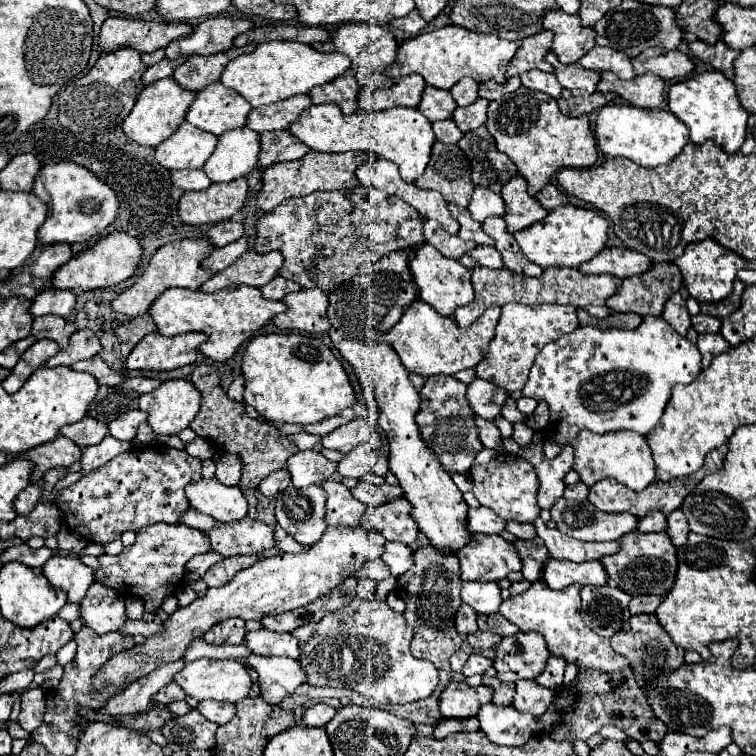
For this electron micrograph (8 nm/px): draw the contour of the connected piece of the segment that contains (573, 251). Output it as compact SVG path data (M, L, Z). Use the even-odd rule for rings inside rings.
M567 204L567 206L551 210L543 220L539 220L537 224L525 230L515 232L513 236L519 242L525 256L531 262L539 264L541 268L549 268L549 266L579 268L583 262L589 262L605 248L607 232L609 232L609 222L605 220L601 212Z

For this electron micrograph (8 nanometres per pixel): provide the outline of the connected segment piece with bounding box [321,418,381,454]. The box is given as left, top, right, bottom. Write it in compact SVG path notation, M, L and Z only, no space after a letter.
M355 418L339 428L335 428L331 434L327 434L321 444L331 450L339 450L341 454L349 454L357 444L369 442L373 448L381 448L381 434L377 428L369 428L369 422L365 418Z

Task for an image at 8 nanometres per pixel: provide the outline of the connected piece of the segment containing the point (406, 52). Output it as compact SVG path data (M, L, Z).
M445 26L439 30L417 34L409 40L405 40L399 50L395 62L389 66L389 76L399 78L407 74L421 74L429 86L451 90L461 78L469 76L475 82L505 82L505 70L509 66L509 60L517 54L517 42L503 40L493 34L473 34L471 30L463 26Z

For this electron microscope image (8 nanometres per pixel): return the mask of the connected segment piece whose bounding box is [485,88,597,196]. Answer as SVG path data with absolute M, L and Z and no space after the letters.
M519 88L517 92L503 96L501 100L493 100L489 104L487 116L489 118L487 118L485 126L493 134L493 138L497 142L497 150L505 152L515 162L515 166L519 168L519 174L529 184L531 196L541 192L551 182L551 176L555 172L559 172L561 168L589 168L597 162L597 146L595 146L595 138L591 134L589 118L587 116L577 116L577 118L565 116L557 108L557 100L553 100L551 96L545 96L541 92L533 92L529 88Z

